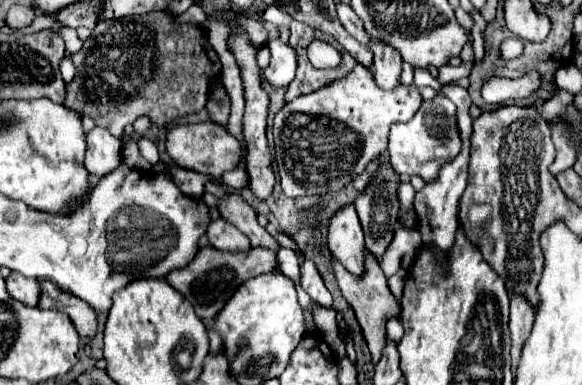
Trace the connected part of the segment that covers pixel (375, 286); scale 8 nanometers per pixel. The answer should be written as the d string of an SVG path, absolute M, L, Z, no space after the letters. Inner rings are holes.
M365 250L365 274L361 278L353 278L353 274L349 274L349 270L345 270L335 258L333 258L333 270L335 270L335 278L337 278L337 284L339 284L343 298L355 310L359 326L363 328L365 342L367 342L369 352L373 356L373 364L377 364L381 358L381 350L385 346L385 322L391 316L399 314L399 304L387 286L387 278L385 278L379 262L367 250Z

